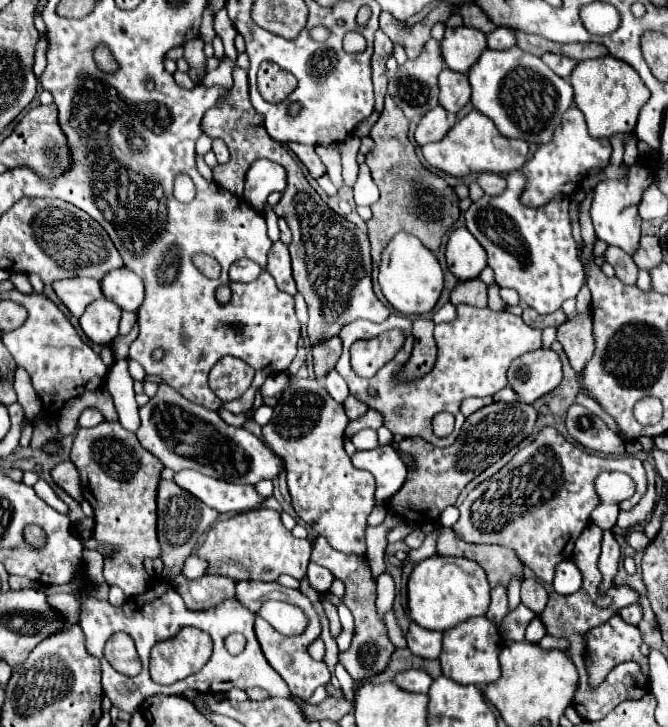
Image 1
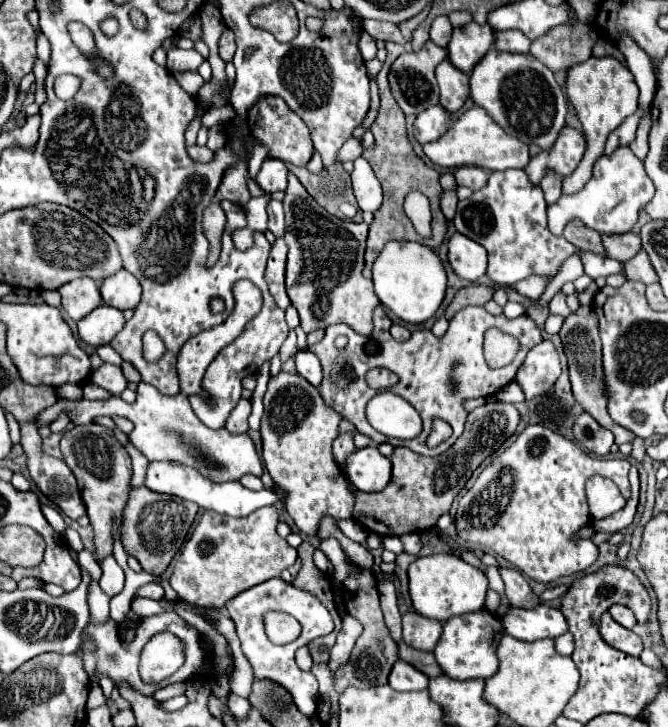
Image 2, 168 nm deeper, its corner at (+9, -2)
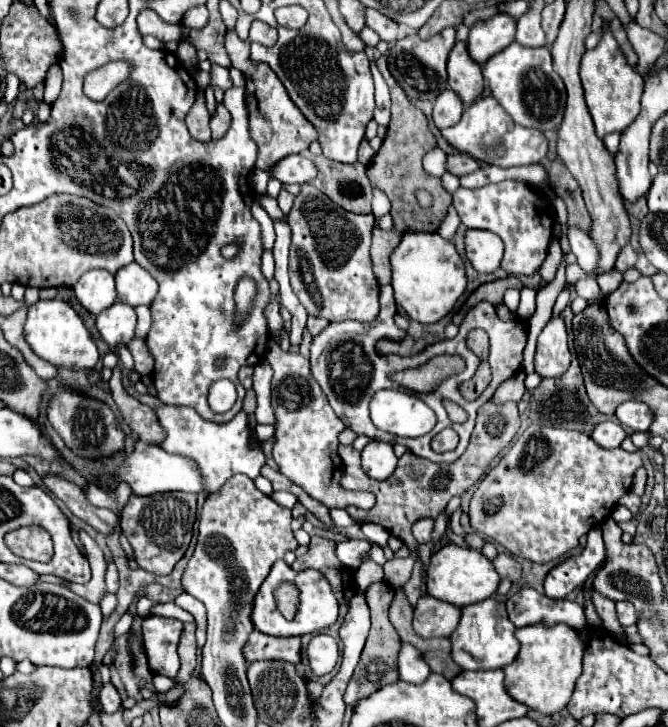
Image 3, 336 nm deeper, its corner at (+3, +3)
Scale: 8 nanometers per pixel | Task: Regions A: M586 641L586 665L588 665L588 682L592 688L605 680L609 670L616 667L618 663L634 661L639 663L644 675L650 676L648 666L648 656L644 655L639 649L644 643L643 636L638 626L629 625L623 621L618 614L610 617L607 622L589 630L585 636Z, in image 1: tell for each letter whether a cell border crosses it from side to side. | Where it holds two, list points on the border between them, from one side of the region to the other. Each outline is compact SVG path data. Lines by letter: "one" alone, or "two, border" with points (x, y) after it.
A: one

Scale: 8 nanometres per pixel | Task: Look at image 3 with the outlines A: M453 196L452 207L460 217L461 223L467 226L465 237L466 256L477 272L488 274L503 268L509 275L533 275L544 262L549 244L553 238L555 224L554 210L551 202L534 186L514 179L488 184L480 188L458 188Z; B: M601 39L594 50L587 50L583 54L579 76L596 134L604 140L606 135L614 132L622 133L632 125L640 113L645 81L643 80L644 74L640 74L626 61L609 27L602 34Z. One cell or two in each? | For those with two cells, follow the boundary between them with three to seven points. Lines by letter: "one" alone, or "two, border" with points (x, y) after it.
A: two, border (469, 229), (481, 228), (489, 230), (502, 241), (504, 248), (500, 260), (501, 266)
B: one

